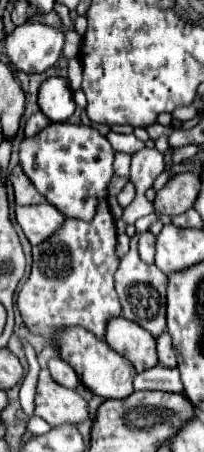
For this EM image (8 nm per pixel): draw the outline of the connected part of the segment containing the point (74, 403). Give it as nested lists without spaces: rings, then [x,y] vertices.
[[[42,370],[38,378],[34,414],[44,418],[52,428],[62,424],[82,424],[94,418],[90,414],[88,402],[76,390],[54,382],[48,370]]]

